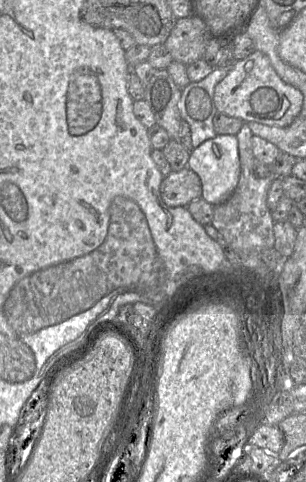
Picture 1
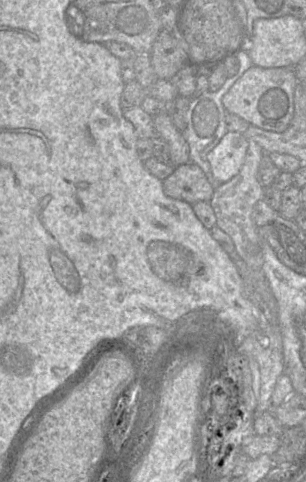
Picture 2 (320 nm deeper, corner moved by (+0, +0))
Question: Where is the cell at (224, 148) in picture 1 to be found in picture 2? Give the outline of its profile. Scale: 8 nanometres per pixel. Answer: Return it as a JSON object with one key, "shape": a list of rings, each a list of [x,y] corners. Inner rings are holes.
{"shape":[[[228,131],[219,143],[209,152],[213,178],[225,183],[237,175],[245,161],[248,139],[243,133]]]}

